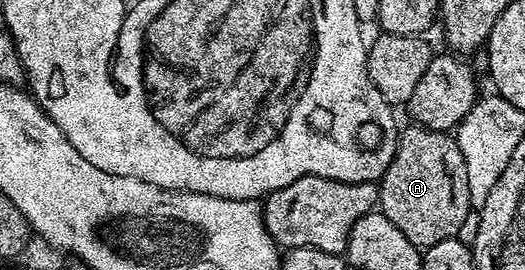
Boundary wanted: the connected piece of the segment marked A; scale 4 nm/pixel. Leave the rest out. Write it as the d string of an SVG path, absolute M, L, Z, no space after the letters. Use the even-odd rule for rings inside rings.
M410 126L397 137L397 149L393 161L382 174L377 198L379 211L392 222L413 245L419 249L435 246L435 242L454 239L457 232L465 224L465 219L471 216L467 186L467 168L464 166L463 154L456 139L449 132L432 132L430 129Z

